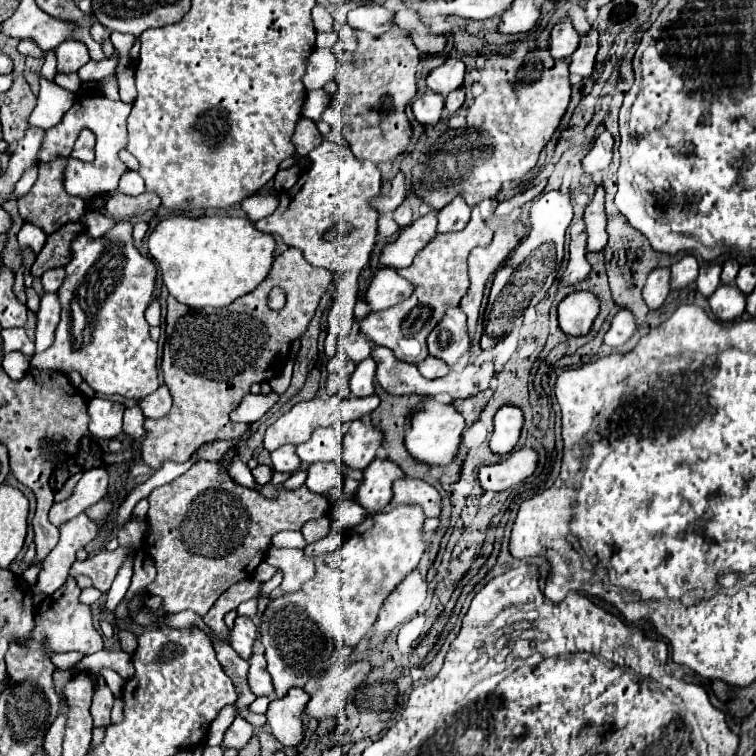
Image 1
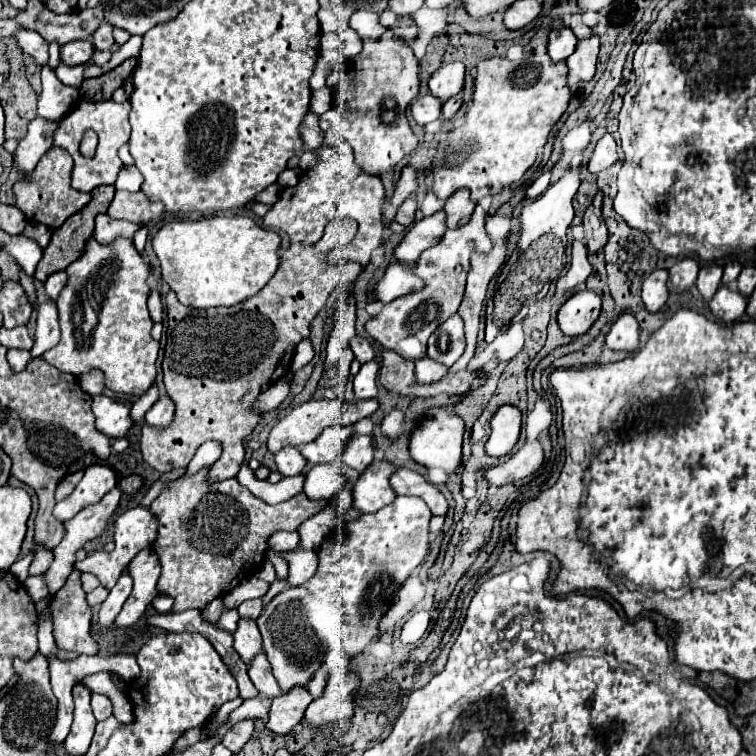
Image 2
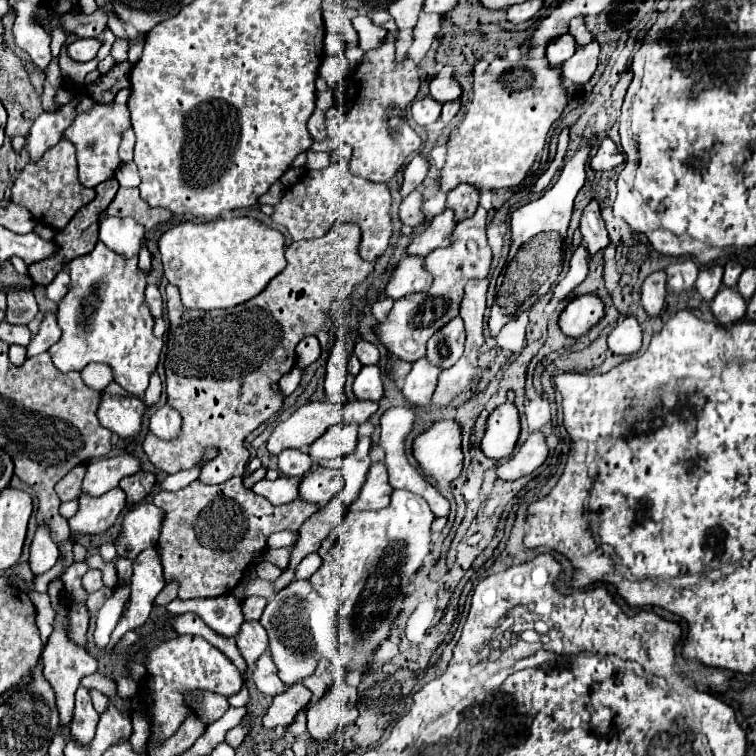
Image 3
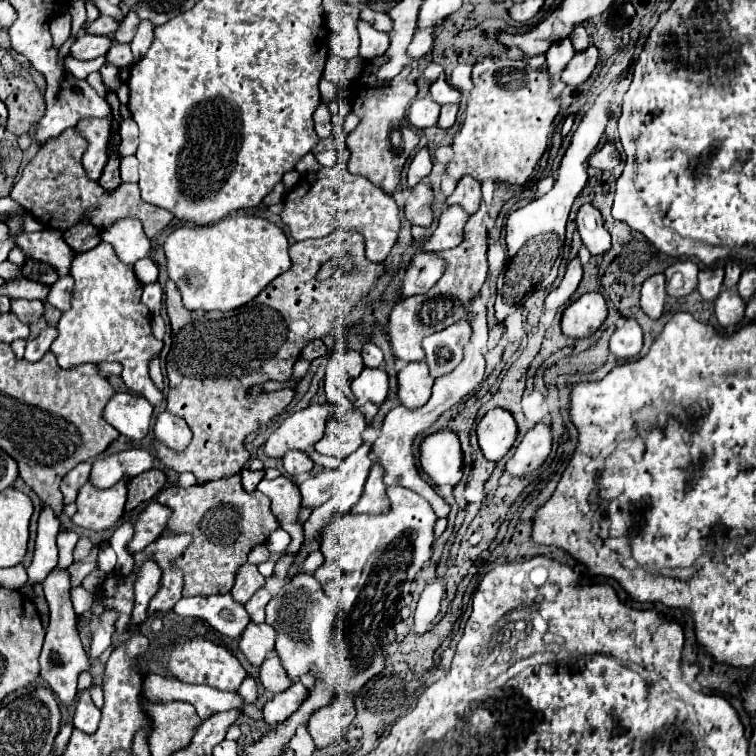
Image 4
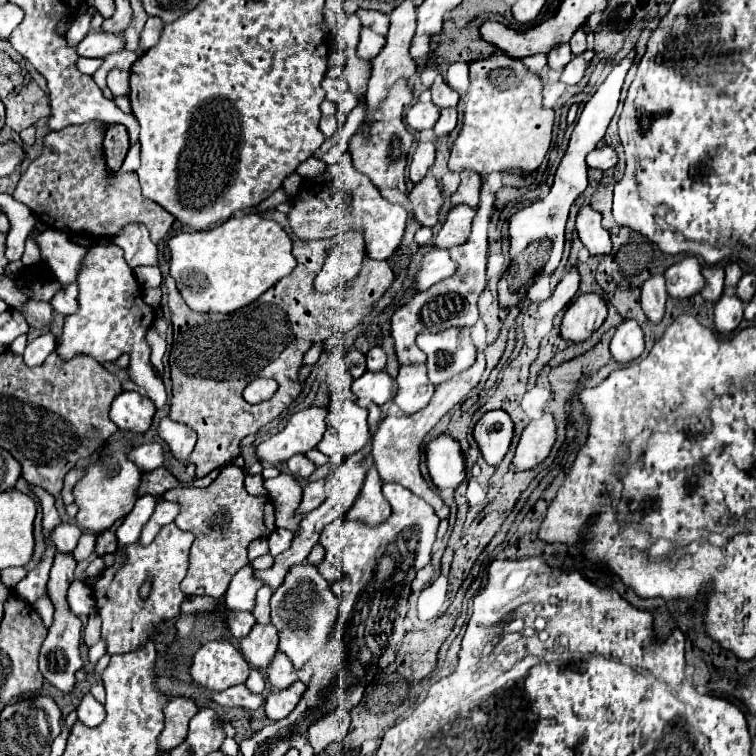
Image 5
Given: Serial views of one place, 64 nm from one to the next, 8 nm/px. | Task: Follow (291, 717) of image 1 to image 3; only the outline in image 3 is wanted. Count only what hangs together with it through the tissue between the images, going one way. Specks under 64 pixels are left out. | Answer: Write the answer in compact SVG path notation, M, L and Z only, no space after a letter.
M294 684L286 692L278 694L272 702L272 706L264 714L264 726L276 728L276 726L288 726L294 722L296 714L310 704L312 692L304 684Z

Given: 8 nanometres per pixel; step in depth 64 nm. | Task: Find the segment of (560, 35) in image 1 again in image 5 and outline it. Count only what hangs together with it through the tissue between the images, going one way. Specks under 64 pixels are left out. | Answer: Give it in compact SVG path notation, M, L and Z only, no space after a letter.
M560 44L558 48L552 48L548 52L548 66L552 70L562 70L570 60L572 60L572 52L568 44Z

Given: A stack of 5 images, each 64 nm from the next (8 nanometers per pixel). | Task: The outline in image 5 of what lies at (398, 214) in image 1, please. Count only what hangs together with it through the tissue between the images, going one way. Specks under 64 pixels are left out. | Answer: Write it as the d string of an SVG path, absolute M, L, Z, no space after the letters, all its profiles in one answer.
M428 174L410 192L410 202L414 206L412 214L422 226L428 226L428 228L436 226L442 204L444 204L444 194L442 194L440 182L432 174Z

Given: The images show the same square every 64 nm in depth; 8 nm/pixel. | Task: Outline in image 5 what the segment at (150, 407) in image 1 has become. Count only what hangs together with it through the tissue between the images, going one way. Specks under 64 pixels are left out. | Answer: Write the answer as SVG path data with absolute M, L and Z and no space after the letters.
M164 418L158 426L158 434L178 462L184 462L190 458L190 452L194 450L194 444L196 444L196 434L192 428L188 428L186 424L172 422L170 418Z

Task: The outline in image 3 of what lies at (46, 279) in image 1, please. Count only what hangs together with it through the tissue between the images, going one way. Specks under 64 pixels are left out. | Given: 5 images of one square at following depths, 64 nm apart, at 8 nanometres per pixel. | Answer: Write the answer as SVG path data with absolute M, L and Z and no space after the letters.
M64 268L64 270L58 272L58 276L46 286L46 296L48 296L52 302L60 304L60 302L62 302L62 296L66 296L66 292L68 292L68 286L70 286L70 274L68 274L66 268Z

